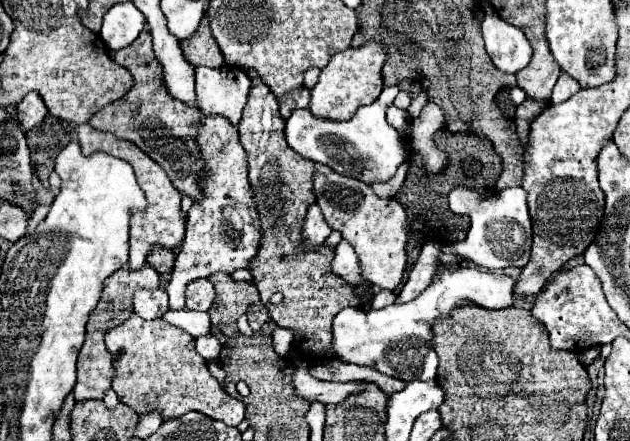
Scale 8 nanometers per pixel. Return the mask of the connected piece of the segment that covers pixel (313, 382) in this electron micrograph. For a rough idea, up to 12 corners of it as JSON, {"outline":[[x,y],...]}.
{"outline":[[307,367],[295,369],[293,385],[299,397],[339,403],[361,393],[365,385],[313,379]]}

